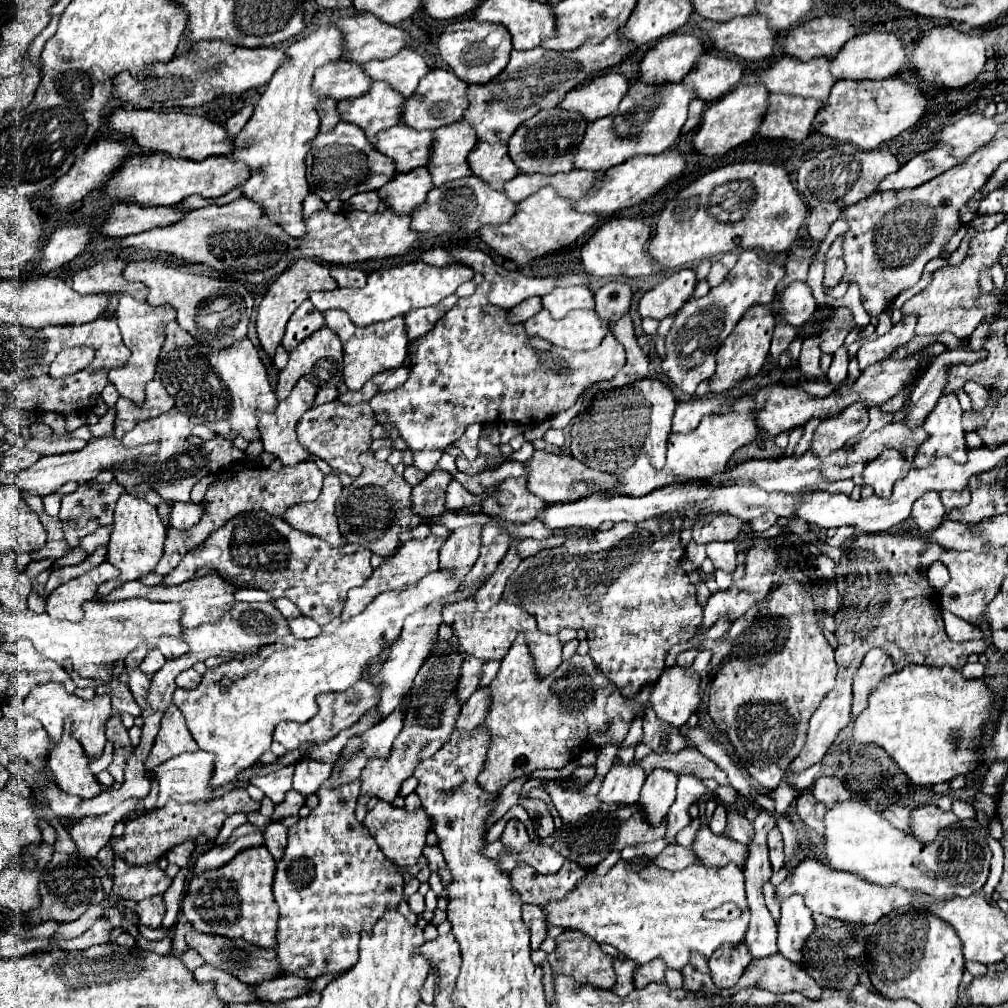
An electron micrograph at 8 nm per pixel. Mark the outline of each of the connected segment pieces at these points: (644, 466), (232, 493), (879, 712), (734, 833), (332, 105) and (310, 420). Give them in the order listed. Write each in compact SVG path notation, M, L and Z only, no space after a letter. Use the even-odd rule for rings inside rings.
M740 397L736 399L724 413L712 413L700 421L700 425L686 433L686 435L670 435L668 439L668 459L662 469L654 469L648 461L648 457L638 457L632 467L622 471L622 485L616 489L620 495L648 495L650 491L674 485L674 483L688 483L688 481L700 481L706 477L712 477L714 473L724 473L730 457L744 445L752 443L758 435L756 425L756 411L758 405L752 401L752 397Z
M306 461L302 465L298 465L296 469L284 467L280 471L270 471L270 469L262 469L262 467L254 467L254 465L246 465L240 463L236 465L232 471L228 471L224 477L216 479L212 483L212 487L206 493L206 513L200 519L198 525L194 525L188 531L178 531L178 529L170 529L168 537L166 537L166 547L164 547L164 555L156 567L156 573L160 575L168 575L180 561L182 557L196 549L196 545L202 545L216 529L220 529L226 521L230 521L232 517L246 513L246 511L266 511L270 515L284 515L284 511L296 503L302 501L314 501L320 495L322 489L322 479L324 475L320 473L320 469L316 467L314 461Z
M908 665L900 673L886 677L878 689L870 695L870 705L854 719L852 739L858 745L878 745L882 747L898 767L910 777L914 785L936 785L944 781L952 781L958 775L968 775L982 765L980 745L974 743L978 733L984 729L988 715L992 711L992 691L982 679L966 679L960 669L952 667L922 667ZM950 735L958 735L960 743L950 745Z
M728 811L728 823L726 823L724 835L738 843L750 845L752 843L752 823L738 811Z
M320 99L316 111L320 115L320 131L322 133L328 133L332 127L338 125L340 115L338 115L338 109L336 109L336 101L332 101L332 99Z
M332 401L320 407L312 407L304 417L300 419L296 433L298 433L298 443L308 449L312 455L324 459L332 469L344 471L350 477L358 477L362 467L358 463L358 455L370 449L372 437L370 431L376 425L374 413L368 403L360 405L344 405L340 401Z

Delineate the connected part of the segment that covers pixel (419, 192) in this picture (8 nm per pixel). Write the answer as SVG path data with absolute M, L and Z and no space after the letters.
M426 167L412 169L408 173L396 173L380 191L378 197L394 213L412 213L424 201L432 189L432 177Z

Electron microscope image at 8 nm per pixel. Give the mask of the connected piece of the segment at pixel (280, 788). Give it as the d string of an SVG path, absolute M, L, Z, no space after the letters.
M295 765L290 767L282 767L282 769L274 769L268 775L258 775L252 777L250 783L256 785L258 789L264 791L266 797L270 797L276 805L280 805L280 801L284 801L284 793L288 793L292 789L292 773L294 773Z

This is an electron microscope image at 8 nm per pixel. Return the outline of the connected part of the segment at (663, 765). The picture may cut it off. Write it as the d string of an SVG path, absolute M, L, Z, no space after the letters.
M688 747L680 753L664 753L664 755L650 753L638 763L644 765L646 773L650 773L654 767L656 769L660 767L660 769L668 769L668 771L674 771L674 773L696 775L698 779L716 779L718 785L728 783L724 773L720 773L720 767L714 761L708 761L696 747Z

